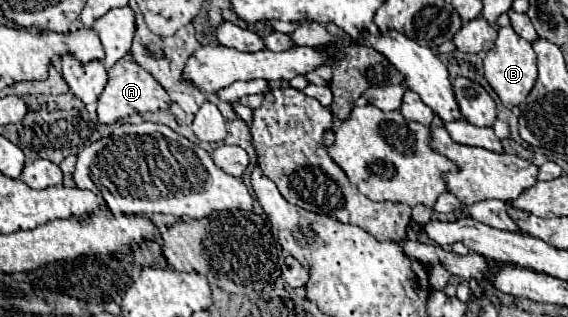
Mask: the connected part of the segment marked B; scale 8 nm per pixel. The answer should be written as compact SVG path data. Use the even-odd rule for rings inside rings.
M511 27L499 29L499 37L497 37L493 49L489 49L483 59L483 67L485 67L487 83L493 87L493 91L499 95L501 103L507 109L521 105L537 81L537 55L535 55L531 43L521 39Z

